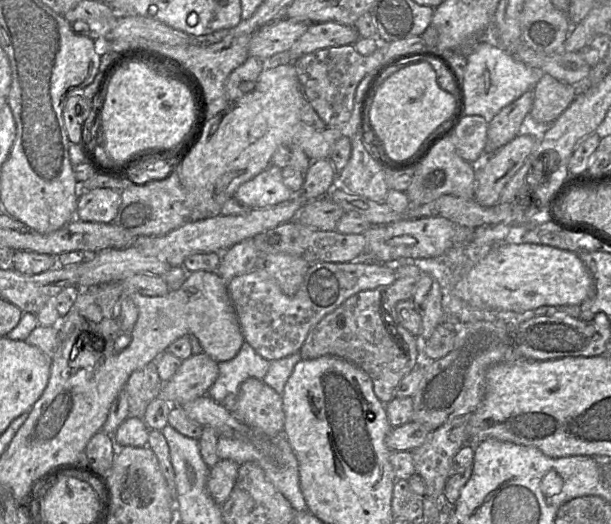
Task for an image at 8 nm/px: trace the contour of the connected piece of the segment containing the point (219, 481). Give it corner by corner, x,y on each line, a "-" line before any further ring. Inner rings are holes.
220,459
210,468
207,490
217,504
222,506
229,499
237,480
239,466
232,460

